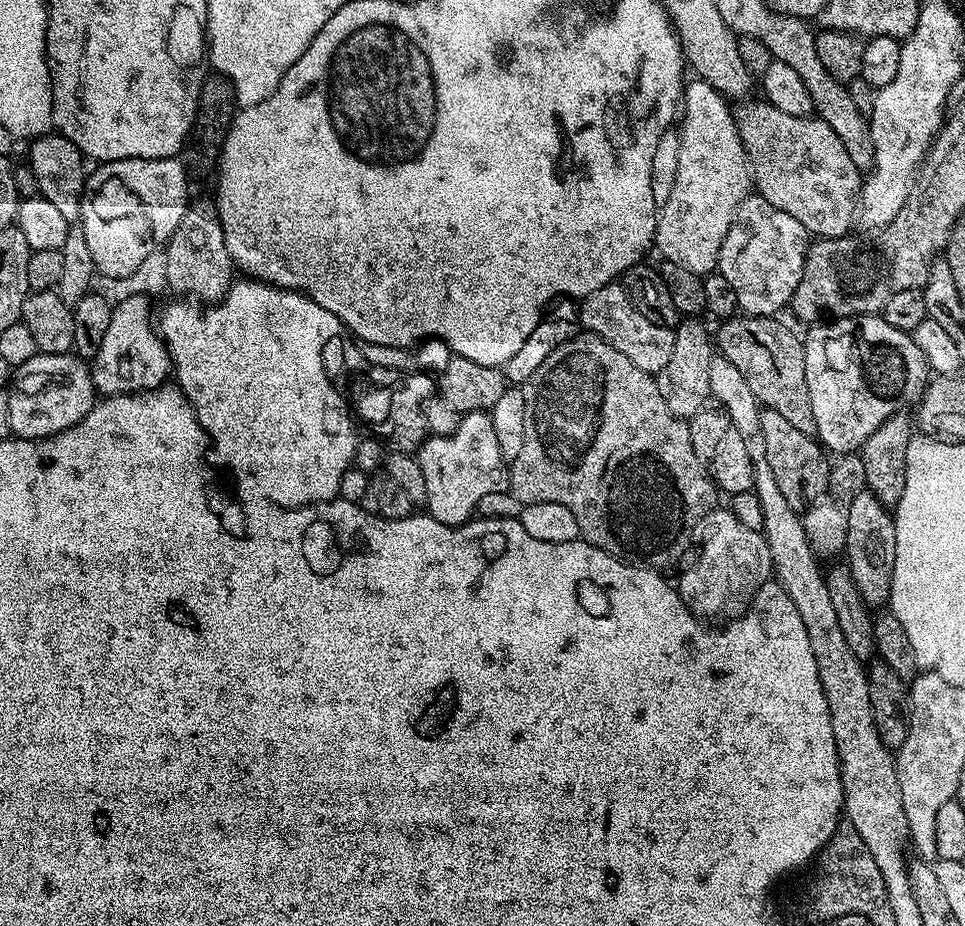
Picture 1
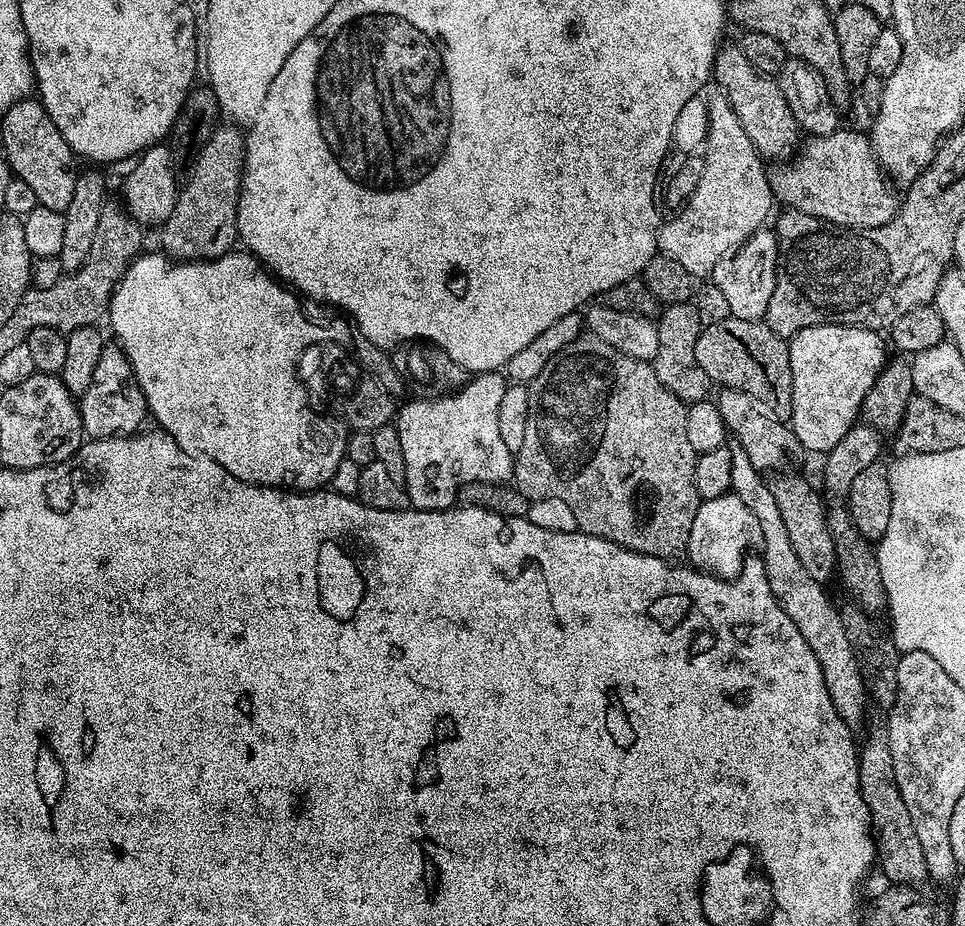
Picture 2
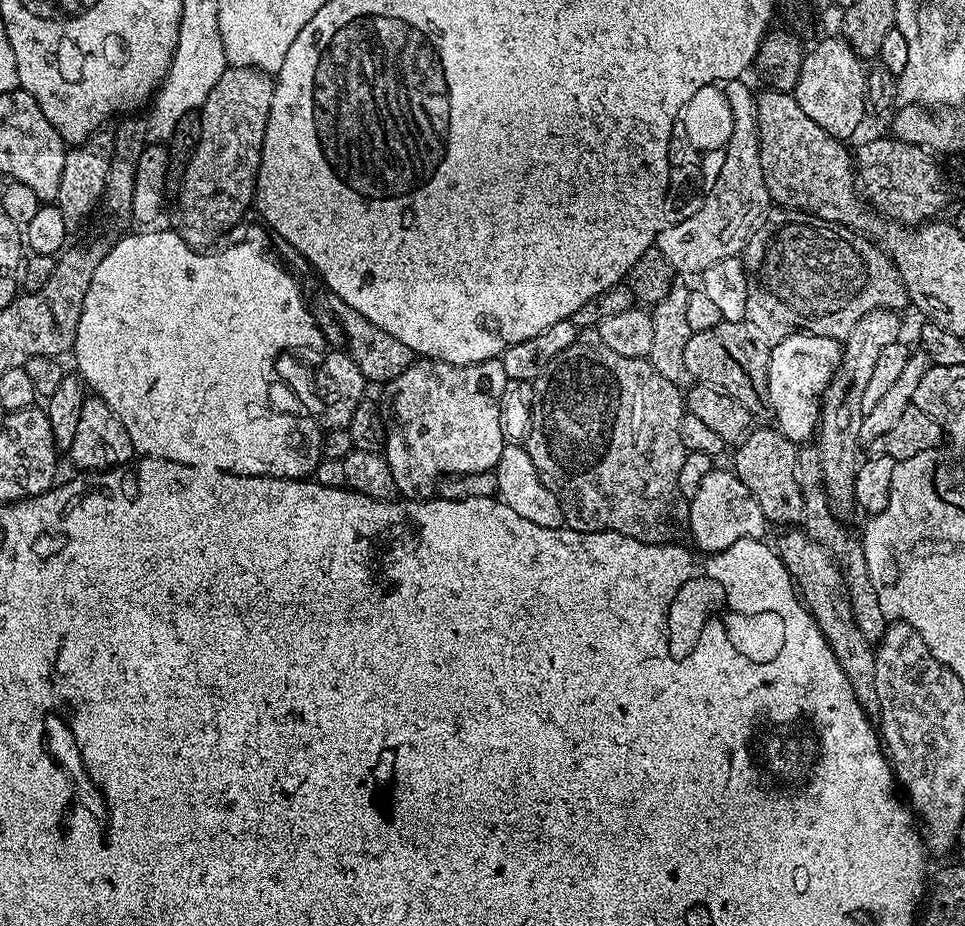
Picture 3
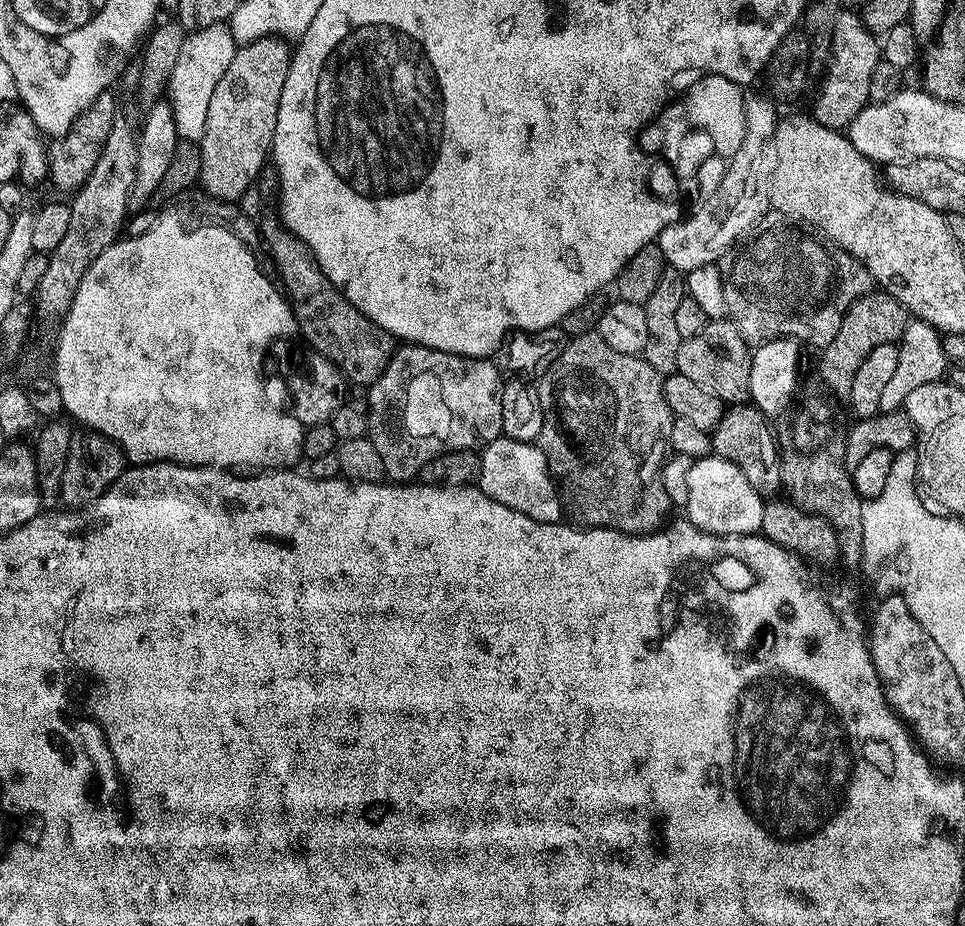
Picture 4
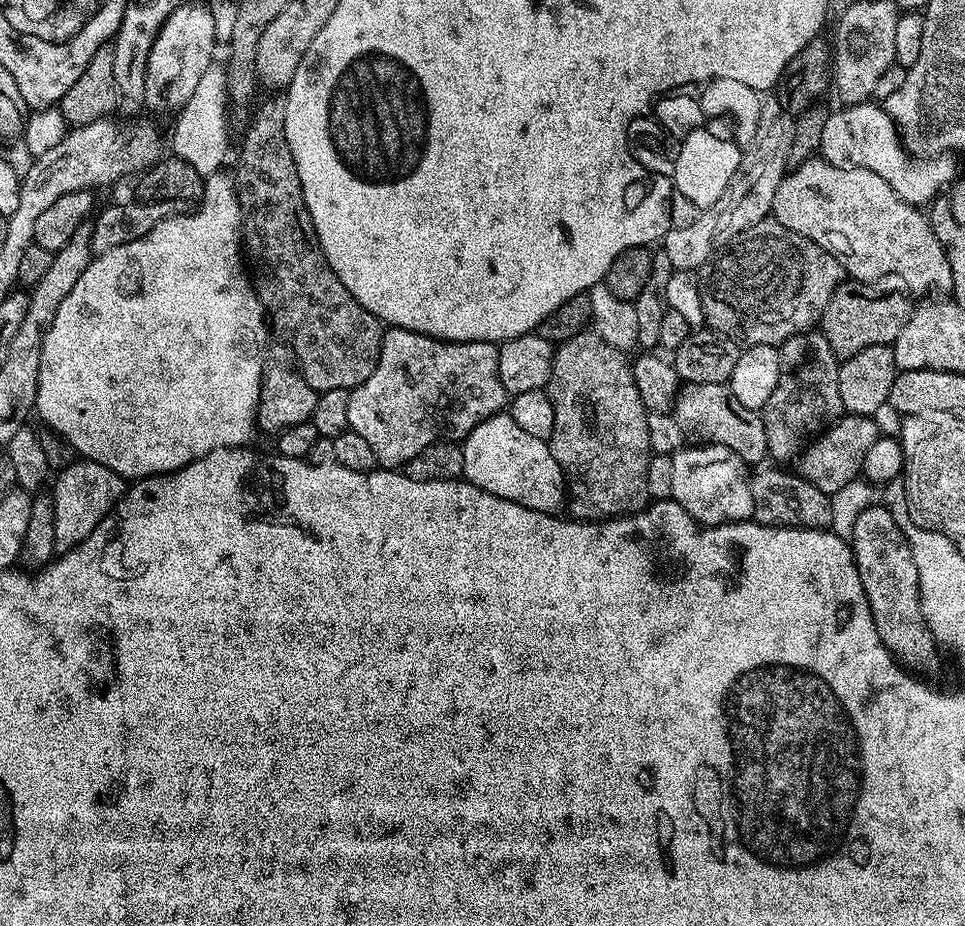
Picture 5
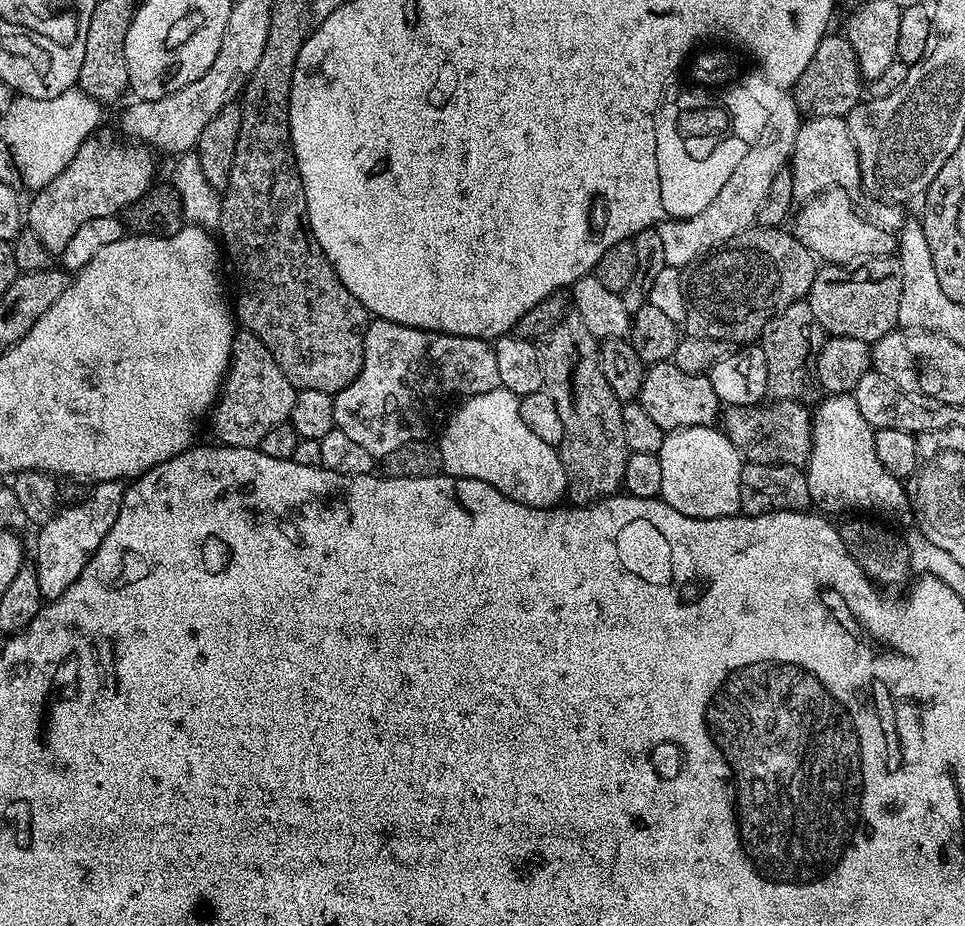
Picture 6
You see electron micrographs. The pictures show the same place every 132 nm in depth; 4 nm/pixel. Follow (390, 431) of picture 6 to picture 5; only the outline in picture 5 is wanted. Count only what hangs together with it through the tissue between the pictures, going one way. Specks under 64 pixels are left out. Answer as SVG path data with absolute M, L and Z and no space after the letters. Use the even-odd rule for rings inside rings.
M389 327L382 338L382 346L378 354L378 366L374 366L374 374L370 374L370 378L366 378L366 382L362 382L348 393L348 427L351 431L359 434L370 445L370 450L374 450L374 458L377 465L383 466L388 470L399 469L406 462L410 462L410 458L414 458L414 454L418 454L418 450L436 443L437 440L452 442L457 438L463 438L467 436L468 431L474 426L478 426L478 422L482 422L488 416L496 415L497 412L505 407L506 393L498 374L499 353L500 350L497 345L485 340L471 340L470 342L435 340L433 336L411 332L405 328Z

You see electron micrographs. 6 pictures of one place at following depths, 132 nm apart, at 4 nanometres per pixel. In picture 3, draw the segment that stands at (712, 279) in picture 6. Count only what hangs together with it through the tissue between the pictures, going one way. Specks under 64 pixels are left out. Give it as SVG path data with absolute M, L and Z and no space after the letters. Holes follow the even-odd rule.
M777 207L769 211L766 219L744 245L742 259L744 270L748 274L744 320L749 329L761 341L768 340L769 345L774 345L795 332L808 332L811 336L843 341L848 331L870 310L904 310L910 304L908 291L895 262L879 244L869 240L867 236L861 236L852 228L826 222L793 208Z

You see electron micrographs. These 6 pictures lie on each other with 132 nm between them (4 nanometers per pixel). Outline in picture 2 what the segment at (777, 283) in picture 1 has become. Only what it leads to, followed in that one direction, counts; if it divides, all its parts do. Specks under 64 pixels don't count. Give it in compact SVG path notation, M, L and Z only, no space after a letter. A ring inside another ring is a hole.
M765 226L755 232L745 244L741 244L731 256L714 266L711 283L722 290L726 303L730 305L730 317L734 319L760 320L770 306L776 281L776 234Z

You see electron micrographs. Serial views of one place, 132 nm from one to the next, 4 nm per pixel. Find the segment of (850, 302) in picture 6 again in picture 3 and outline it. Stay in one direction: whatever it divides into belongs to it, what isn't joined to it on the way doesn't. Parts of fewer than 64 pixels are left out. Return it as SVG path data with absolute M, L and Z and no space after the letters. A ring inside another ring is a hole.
M890 308L870 310L848 331L842 341L838 366L832 371L830 382L820 398L820 422L814 444L820 449L822 482L828 501L832 503L833 512L841 518L847 518L851 512L857 511L854 478L858 467L856 454L858 446L861 447L862 444L862 418L865 414L862 410L862 390L866 390L870 373L874 370L874 362L878 362L882 350L901 339L900 316L899 311Z

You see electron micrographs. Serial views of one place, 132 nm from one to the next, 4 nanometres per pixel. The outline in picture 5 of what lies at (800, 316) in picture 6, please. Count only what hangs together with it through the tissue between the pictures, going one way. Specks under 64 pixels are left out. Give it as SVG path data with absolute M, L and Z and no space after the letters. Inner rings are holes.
M819 330L794 334L779 345L778 351L778 386L774 386L770 398L766 398L762 415L768 439L768 456L784 460L787 456L795 457L801 451L800 440L815 437L825 425L841 415L842 394L838 391L841 361Z

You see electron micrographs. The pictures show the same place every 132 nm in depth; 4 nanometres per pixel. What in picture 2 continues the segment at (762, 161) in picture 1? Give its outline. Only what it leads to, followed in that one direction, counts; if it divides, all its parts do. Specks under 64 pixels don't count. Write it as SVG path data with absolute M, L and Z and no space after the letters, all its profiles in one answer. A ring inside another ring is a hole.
M838 130L825 136L808 136L791 159L773 163L767 169L770 190L779 203L780 200L784 203L785 209L793 208L802 214L810 214L838 228L881 228L895 218L898 196L892 193L893 185L886 179L876 160L871 139L865 133L863 136L860 132L844 131Z

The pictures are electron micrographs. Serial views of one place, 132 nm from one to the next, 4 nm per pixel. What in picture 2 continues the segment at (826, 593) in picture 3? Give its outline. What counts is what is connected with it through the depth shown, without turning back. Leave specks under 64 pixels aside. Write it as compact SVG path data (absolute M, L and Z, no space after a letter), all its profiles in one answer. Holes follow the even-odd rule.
M887 727L872 728L864 736L864 745L861 743L858 748L858 759L860 761L860 793L866 802L868 812L872 816L872 826L876 838L876 847L878 849L878 868L884 871L884 876L888 882L892 884L910 884L913 886L923 885L923 880L929 879L928 871L926 870L926 857L922 854L922 845L918 842L918 834L914 831L914 822L910 822L910 810L906 810L906 802L902 802L902 794L898 790L898 782L894 778L894 758L890 758L890 742L888 741Z

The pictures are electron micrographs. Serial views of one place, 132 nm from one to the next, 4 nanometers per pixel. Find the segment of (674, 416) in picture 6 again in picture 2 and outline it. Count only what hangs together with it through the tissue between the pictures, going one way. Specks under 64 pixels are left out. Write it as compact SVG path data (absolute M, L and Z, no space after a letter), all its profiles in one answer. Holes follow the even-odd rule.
M780 476L771 481L774 502L778 502L778 510L782 510L782 519L786 526L790 543L798 554L805 570L810 570L810 578L819 584L827 585L828 579L837 575L836 555L834 554L834 538L830 538L826 504L820 501L816 488L808 480L800 476Z

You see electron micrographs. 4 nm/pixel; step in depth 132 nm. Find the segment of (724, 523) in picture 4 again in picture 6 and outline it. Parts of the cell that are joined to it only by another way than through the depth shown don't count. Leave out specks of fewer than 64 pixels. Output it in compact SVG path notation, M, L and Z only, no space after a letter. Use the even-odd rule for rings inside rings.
M719 427L677 428L665 435L658 453L662 462L662 490L659 499L665 500L678 514L686 514L690 518L722 518L734 516L740 512L740 469L742 457L740 451L732 445L728 437Z

